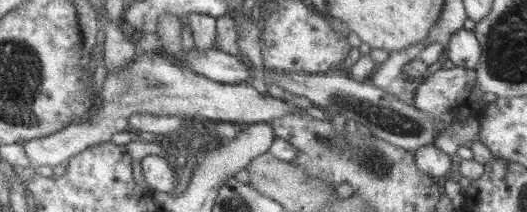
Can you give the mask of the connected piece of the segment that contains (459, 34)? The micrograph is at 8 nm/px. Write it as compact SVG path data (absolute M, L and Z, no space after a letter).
M456 30L448 39L447 58L454 66L473 69L480 59L480 44L473 31Z

